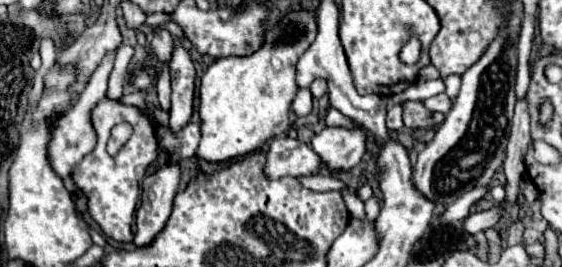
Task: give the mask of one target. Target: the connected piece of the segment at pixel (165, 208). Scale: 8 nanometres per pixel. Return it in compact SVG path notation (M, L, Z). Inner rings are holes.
M167 164L153 176L143 180L143 198L137 210L137 234L133 244L137 248L149 246L165 228L171 216L171 204L179 184L179 166Z

